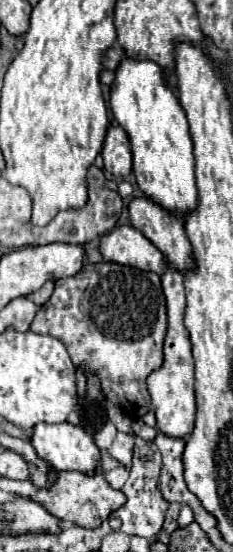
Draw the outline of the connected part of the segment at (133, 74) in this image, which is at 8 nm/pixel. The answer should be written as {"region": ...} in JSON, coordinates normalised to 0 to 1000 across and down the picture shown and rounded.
{"region":[[[536,103],[502,125],[494,125],[494,147],[476,154],[476,205],[485,216],[536,234],[554,259],[562,259],[562,277],[571,277],[571,313],[588,321],[597,342],[674,364],[700,379],[785,393],[803,382],[837,379],[845,371],[845,339],[837,339],[837,288],[828,288],[828,259],[794,216],[785,194],[768,194],[768,179],[742,168],[742,161],[717,154],[700,139],[700,125],[639,111],[588,111],[562,103]]]}

